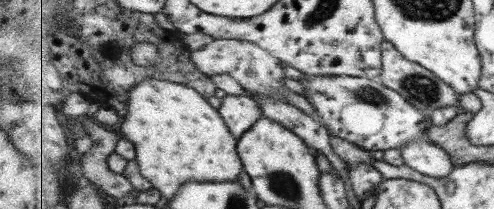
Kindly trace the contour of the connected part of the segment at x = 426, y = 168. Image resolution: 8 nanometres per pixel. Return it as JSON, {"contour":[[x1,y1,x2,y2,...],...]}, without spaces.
{"contour":[[417,140,401,149,404,163,425,175,442,178,448,177,457,169,452,157,446,150,432,142]]}

